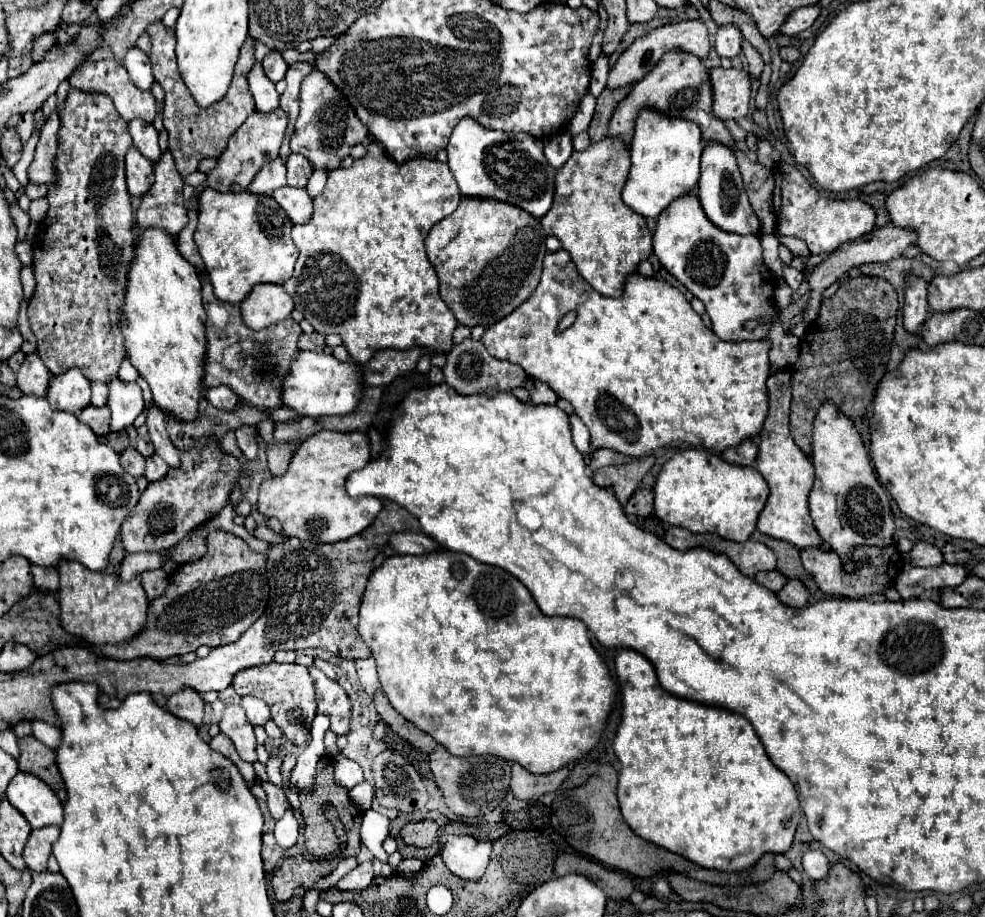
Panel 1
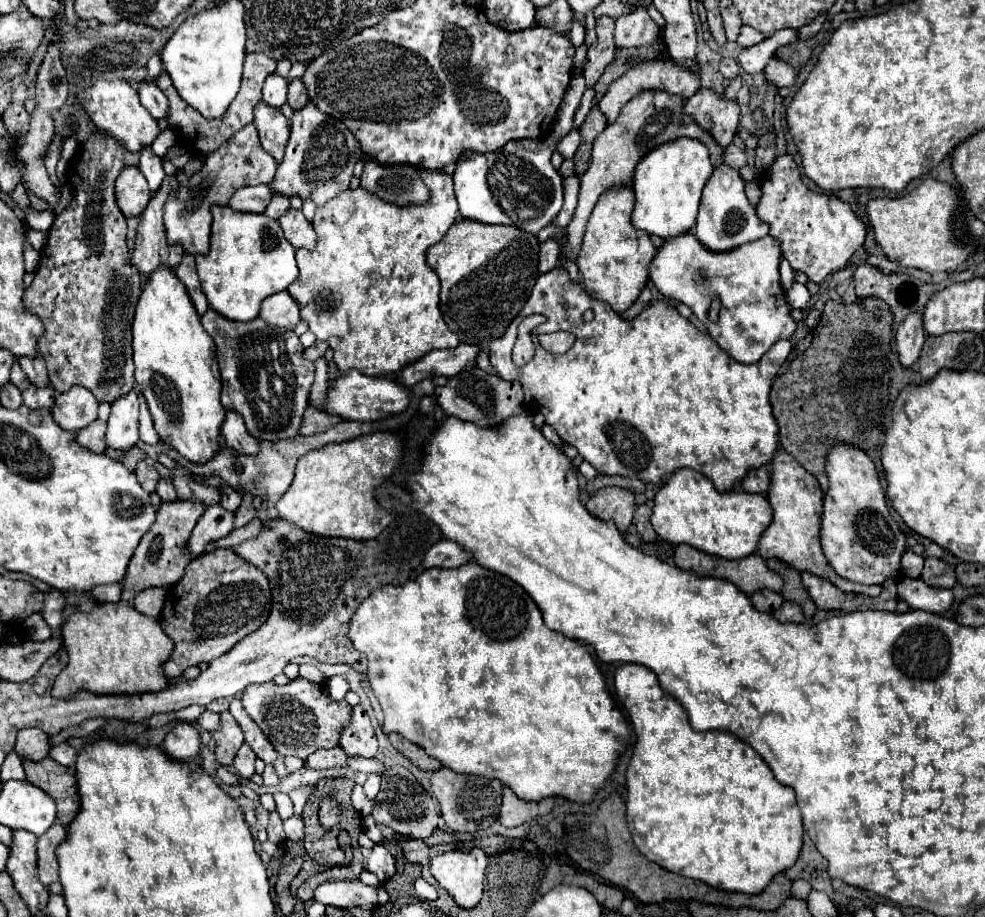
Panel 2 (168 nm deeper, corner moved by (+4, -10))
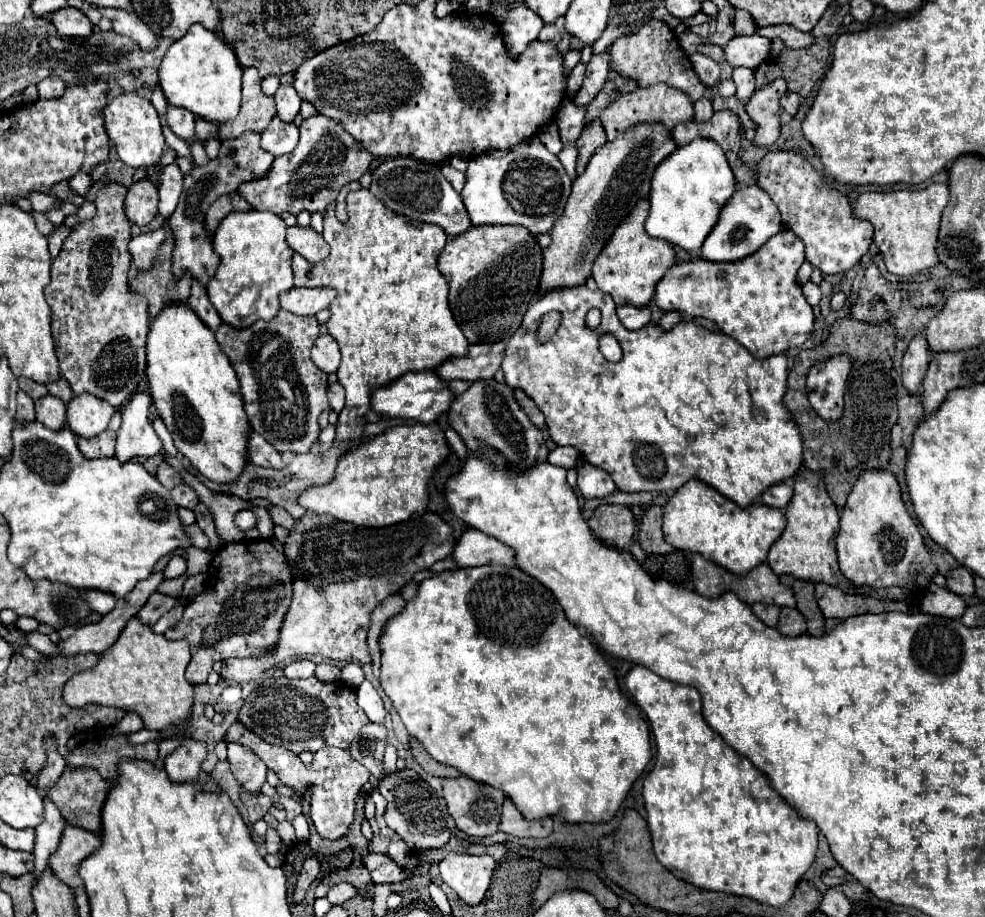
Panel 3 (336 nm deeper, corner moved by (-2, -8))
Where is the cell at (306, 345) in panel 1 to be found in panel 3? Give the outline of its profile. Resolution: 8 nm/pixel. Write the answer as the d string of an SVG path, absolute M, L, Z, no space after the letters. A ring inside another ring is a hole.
M318 336L318 340L312 346L312 362L322 368L324 372L336 372L340 364L340 350L332 336Z

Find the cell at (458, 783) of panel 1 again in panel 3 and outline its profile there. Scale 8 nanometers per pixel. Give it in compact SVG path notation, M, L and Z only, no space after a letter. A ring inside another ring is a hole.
M458 776L458 778L444 778L444 800L448 806L450 816L454 818L456 826L468 834L468 836L476 836L476 838L484 838L484 836L492 836L498 830L500 824L500 814L502 814L502 802L504 802L504 792L496 790L488 784L476 782L468 776Z

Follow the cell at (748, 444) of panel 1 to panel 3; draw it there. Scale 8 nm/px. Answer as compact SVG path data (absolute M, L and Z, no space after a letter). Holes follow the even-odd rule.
M782 480L778 484L772 484L770 488L766 488L762 494L760 494L760 502L762 504L770 504L770 506L776 506L776 508L784 508L786 502L790 502L792 498L792 486L790 486L790 480Z

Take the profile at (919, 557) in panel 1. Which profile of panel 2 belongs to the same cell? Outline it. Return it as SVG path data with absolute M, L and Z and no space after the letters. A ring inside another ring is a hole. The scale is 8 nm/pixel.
M926 558L922 580L934 588L954 588L956 586L956 570L952 564L940 558Z

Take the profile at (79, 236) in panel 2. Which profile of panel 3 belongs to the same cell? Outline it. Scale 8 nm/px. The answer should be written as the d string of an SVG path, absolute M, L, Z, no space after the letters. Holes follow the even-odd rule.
M110 182L110 184L104 184L100 188L100 192L96 194L96 214L94 218L86 220L86 222L80 222L80 224L74 224L72 226L72 232L70 236L64 240L62 244L62 250L60 254L52 260L52 272L50 272L50 284L44 288L44 296L46 296L46 302L52 310L52 338L54 338L54 344L56 344L56 358L60 360L60 374L68 380L70 388L74 394L82 394L82 392L90 392L102 400L106 400L108 404L112 404L114 408L120 408L132 394L134 390L138 388L142 376L144 376L144 370L146 370L146 352L144 352L144 346L146 346L146 334L148 334L148 322L150 322L150 316L148 316L148 302L144 298L144 294L140 292L134 292L130 286L128 286L128 268L130 268L130 252L128 252L128 244L132 240L132 234L130 234L130 228L132 228L132 222L126 218L124 214L124 196L126 196L126 186L118 184L118 182Z

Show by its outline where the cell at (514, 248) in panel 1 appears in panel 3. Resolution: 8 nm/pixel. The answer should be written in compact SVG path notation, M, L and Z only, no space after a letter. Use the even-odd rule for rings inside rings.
M472 226L464 234L446 242L438 258L438 270L450 284L450 310L468 342L502 342L518 330L528 310L528 302L538 292L542 276L542 248L538 246L536 236L524 226Z

